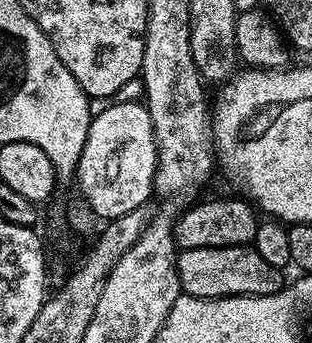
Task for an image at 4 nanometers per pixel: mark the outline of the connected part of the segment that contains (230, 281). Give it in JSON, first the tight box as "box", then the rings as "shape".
{"box":[175,244,285,297],"shape":[[[254,244],[184,249],[178,254],[175,266],[179,272],[179,288],[189,297],[260,297],[278,293],[285,285],[284,270],[257,255]]]}

